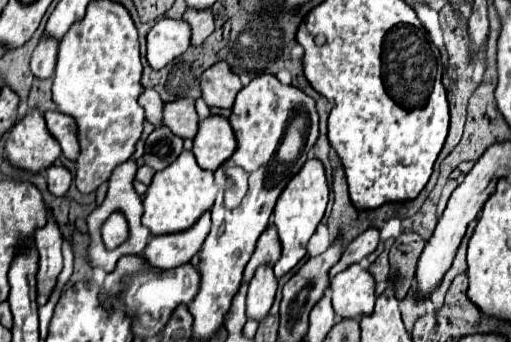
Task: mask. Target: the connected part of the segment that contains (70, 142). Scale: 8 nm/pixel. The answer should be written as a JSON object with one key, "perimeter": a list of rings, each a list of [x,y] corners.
{"perimeter":[[[44,113],[44,121],[46,121],[46,127],[50,131],[52,137],[56,137],[56,141],[60,143],[62,147],[62,155],[70,161],[74,161],[80,153],[80,147],[78,147],[78,137],[76,137],[76,123],[72,117],[64,115],[64,113]]]}

